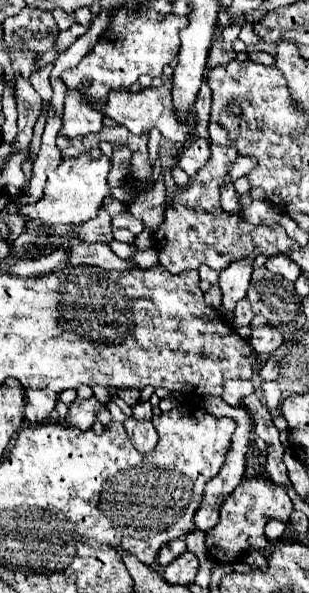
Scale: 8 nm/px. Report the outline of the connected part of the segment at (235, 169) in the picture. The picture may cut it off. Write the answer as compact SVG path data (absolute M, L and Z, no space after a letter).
M239 156L233 166L231 166L231 172L227 174L227 182L235 182L237 178L243 178L247 176L253 168L255 168L257 160L255 158L247 158L247 156Z

